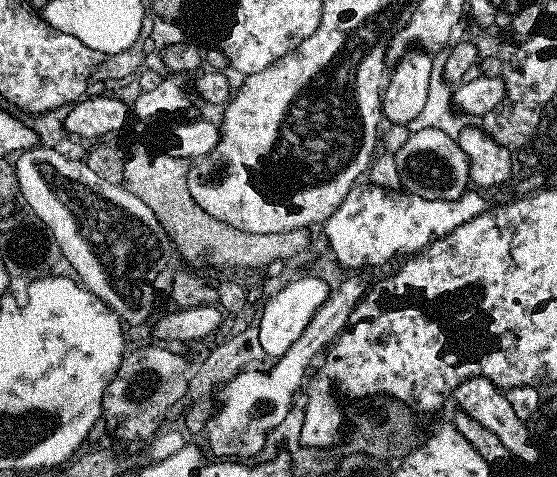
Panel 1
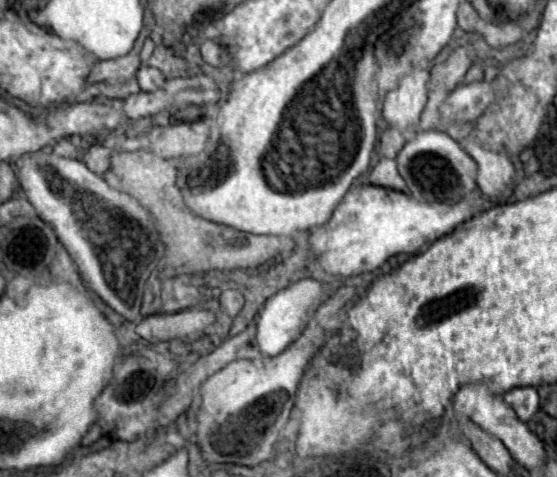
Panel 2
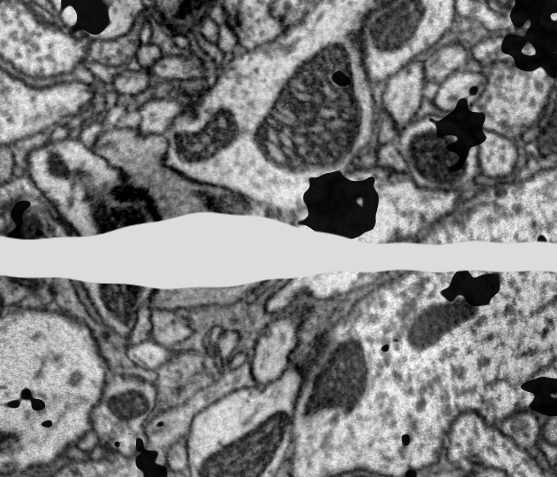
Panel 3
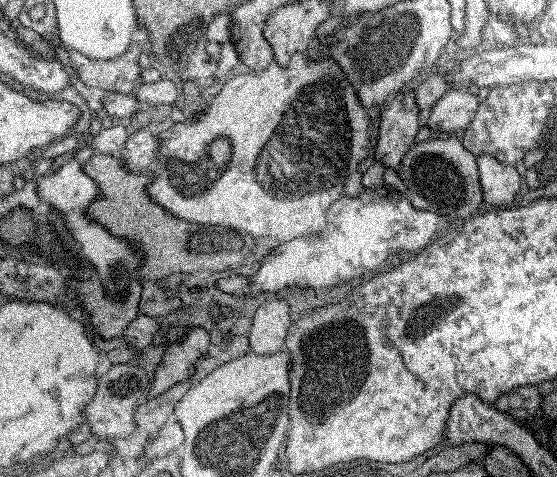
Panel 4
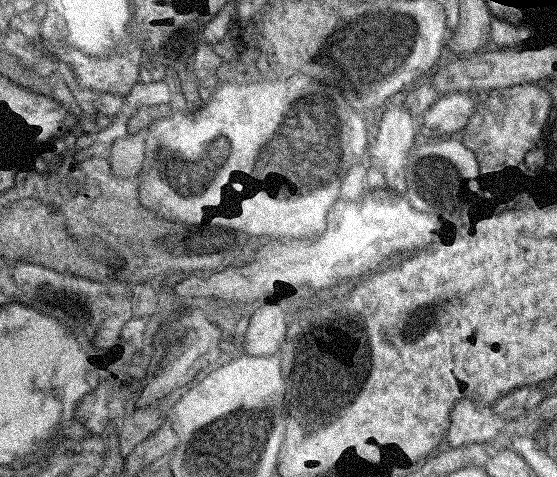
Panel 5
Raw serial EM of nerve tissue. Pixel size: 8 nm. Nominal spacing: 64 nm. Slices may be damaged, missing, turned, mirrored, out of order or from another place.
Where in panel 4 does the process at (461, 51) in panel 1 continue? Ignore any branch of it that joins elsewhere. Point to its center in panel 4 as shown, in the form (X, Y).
(430, 91)

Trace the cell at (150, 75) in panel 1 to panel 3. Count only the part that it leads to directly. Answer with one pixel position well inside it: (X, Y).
(147, 54)

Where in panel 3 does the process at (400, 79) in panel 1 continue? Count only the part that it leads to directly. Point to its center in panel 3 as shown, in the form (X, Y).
(403, 93)

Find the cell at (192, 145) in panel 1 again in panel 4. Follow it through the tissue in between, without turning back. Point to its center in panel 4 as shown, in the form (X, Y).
(140, 152)

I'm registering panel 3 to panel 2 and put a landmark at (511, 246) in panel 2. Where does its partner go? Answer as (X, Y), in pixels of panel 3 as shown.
(511, 229)

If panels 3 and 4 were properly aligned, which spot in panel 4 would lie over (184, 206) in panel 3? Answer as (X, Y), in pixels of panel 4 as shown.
(183, 243)

